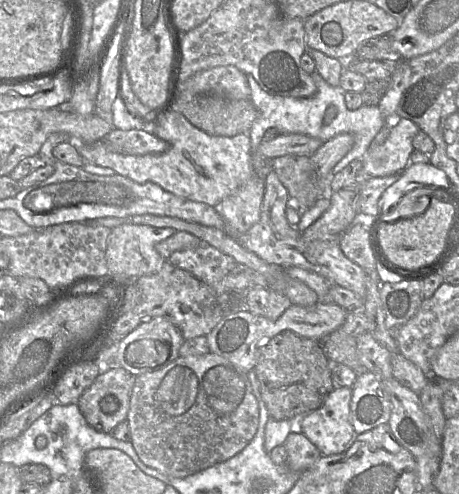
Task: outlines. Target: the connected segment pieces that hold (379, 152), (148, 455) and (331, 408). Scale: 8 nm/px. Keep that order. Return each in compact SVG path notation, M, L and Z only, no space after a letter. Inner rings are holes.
M407 118L386 120L390 128L386 140L379 146L370 146L362 158L363 170L368 177L399 174L410 163L413 138L421 129Z
M212 352L179 356L163 368L135 377L126 419L131 443L148 467L171 478L186 478L241 452L255 436L259 425L259 407L248 373L226 358Z
M335 387L322 406L299 420L299 430L323 456L346 451L357 434L350 420L352 387Z

